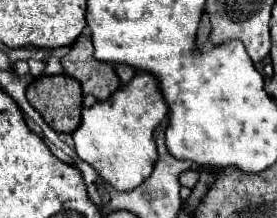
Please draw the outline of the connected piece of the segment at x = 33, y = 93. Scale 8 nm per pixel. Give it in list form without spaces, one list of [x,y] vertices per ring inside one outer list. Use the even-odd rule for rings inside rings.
[[[43,75],[27,87],[29,103],[59,133],[73,133],[81,125],[83,91],[69,75]]]

